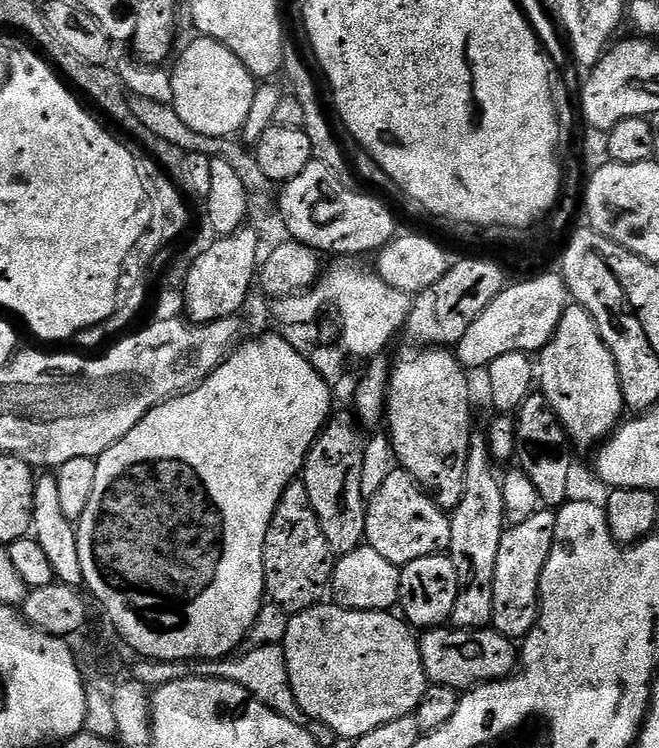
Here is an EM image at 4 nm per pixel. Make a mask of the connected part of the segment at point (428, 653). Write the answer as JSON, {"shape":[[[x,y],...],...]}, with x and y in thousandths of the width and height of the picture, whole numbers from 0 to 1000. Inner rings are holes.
{"shape":[[[669,837],[645,844],[636,852],[640,890],[657,916],[669,914],[693,922],[715,922],[731,914],[744,914],[750,909],[763,909],[781,900],[786,893],[786,866],[763,848],[741,840],[687,840]]]}

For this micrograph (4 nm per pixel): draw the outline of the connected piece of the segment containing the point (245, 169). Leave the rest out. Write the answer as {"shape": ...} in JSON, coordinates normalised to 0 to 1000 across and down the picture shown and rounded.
{"shape":[[[212,128],[200,134],[200,151],[215,168],[222,168],[222,174],[228,179],[240,179],[240,184],[252,184],[252,190],[259,190],[263,195],[276,195],[276,201],[288,201],[317,211],[349,217],[349,222],[360,230],[361,238],[367,238],[367,249],[373,249],[378,279],[387,285],[388,282],[402,283],[404,291],[410,297],[425,294],[425,281],[423,277],[419,277],[422,270],[420,247],[414,246],[410,238],[404,238],[402,230],[392,223],[387,207],[363,186],[314,183],[313,179],[297,178],[288,168],[282,168],[282,163],[276,163],[261,139],[234,136]]]}

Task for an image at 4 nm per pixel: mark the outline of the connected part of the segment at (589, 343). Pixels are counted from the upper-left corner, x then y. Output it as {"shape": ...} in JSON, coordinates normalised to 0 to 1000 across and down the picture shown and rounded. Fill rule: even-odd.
{"shape":[[[873,404],[863,405],[853,420],[853,430],[847,430],[844,451],[816,472],[816,519],[832,531],[835,543],[847,553],[853,570],[862,578],[863,588],[879,598],[882,594],[886,599],[903,600],[906,595],[921,588],[942,566],[941,555],[948,555],[950,547],[935,485],[920,457],[914,457],[907,447],[907,436],[901,425],[895,425],[895,420],[883,408]]]}

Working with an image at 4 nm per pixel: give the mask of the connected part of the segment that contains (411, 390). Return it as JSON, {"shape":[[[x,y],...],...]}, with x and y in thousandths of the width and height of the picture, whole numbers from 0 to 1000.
{"shape":[[[631,463],[624,467],[627,471],[613,471],[602,487],[596,485],[592,492],[589,507],[589,544],[586,547],[586,572],[595,576],[595,604],[601,608],[599,619],[613,626],[627,639],[637,646],[639,652],[656,664],[659,672],[671,680],[684,682],[701,671],[701,660],[707,650],[707,618],[713,607],[713,591],[719,582],[716,574],[716,524],[710,520],[710,503],[703,487],[692,480],[690,469],[675,468],[668,463]]]}

